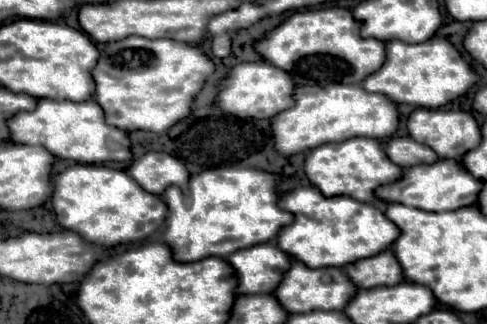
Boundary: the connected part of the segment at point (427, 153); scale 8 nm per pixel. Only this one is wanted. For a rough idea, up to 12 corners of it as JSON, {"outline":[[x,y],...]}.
{"outline":[[391,138],[387,156],[401,168],[433,164],[437,154],[413,138]]}

